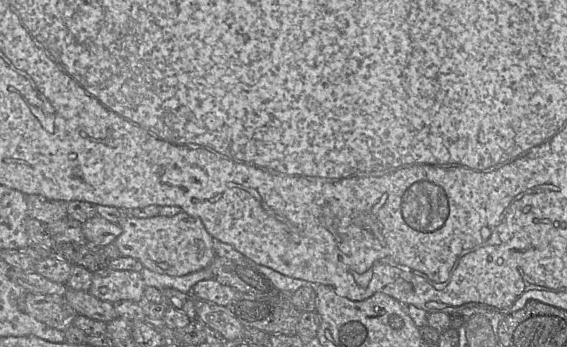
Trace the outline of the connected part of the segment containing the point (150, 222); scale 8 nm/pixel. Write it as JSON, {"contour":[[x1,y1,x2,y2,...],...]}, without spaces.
{"contour":[[185,212,175,216,136,218,127,215,118,223,122,233,114,241,121,256,137,259,144,268,158,274,183,276,206,268,214,259,214,238,203,222]]}

